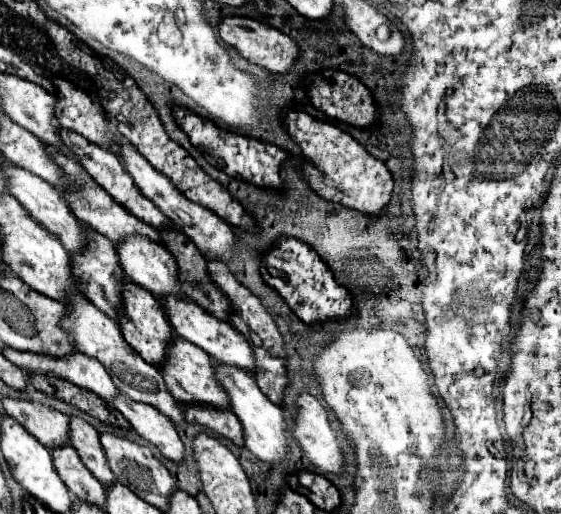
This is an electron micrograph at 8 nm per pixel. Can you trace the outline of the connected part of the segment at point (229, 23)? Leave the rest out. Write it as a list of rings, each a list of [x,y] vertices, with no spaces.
[[[229,16],[225,20],[221,20],[219,24],[219,34],[221,38],[235,46],[239,50],[241,56],[245,56],[249,62],[253,64],[259,64],[263,68],[267,68],[269,72],[277,72],[277,74],[289,74],[293,64],[299,60],[299,44],[289,38],[287,34],[279,32],[277,28],[273,26],[267,26],[267,24],[261,24],[257,20],[251,20],[251,18],[237,18],[237,16]]]

